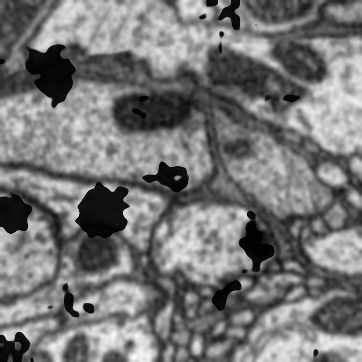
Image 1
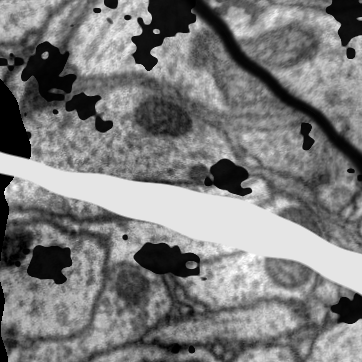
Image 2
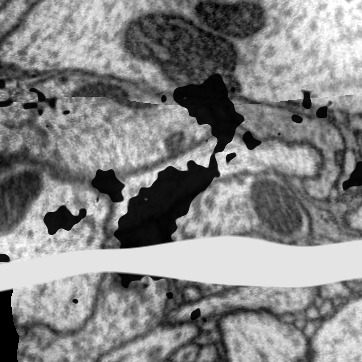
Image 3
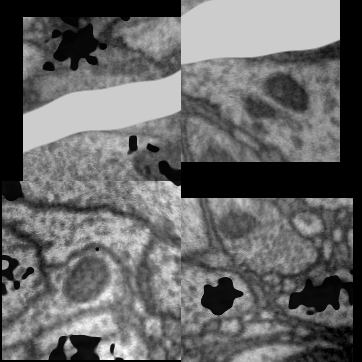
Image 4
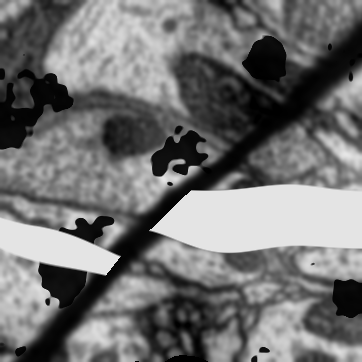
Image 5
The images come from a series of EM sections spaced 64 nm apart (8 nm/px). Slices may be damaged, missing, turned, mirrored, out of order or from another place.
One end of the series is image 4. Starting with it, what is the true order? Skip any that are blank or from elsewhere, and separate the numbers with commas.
4, 1, 5, 2, 3

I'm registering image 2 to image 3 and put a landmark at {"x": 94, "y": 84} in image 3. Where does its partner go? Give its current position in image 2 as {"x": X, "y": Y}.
{"x": 151, "y": 98}

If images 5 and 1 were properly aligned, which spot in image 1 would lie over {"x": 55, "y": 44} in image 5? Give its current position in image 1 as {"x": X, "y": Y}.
{"x": 29, "y": 31}

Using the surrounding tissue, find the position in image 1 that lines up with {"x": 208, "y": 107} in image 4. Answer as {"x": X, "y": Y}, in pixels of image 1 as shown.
{"x": 237, "y": 96}

